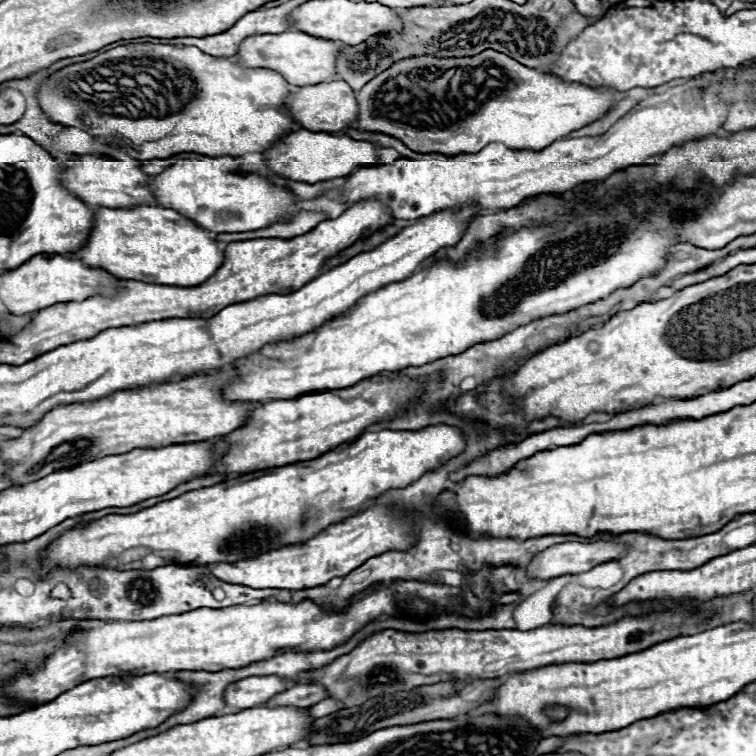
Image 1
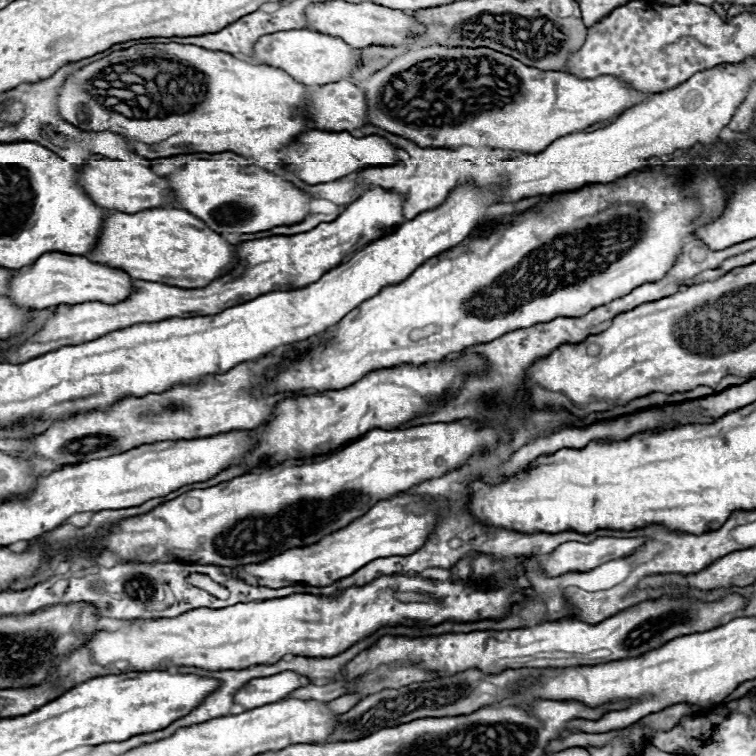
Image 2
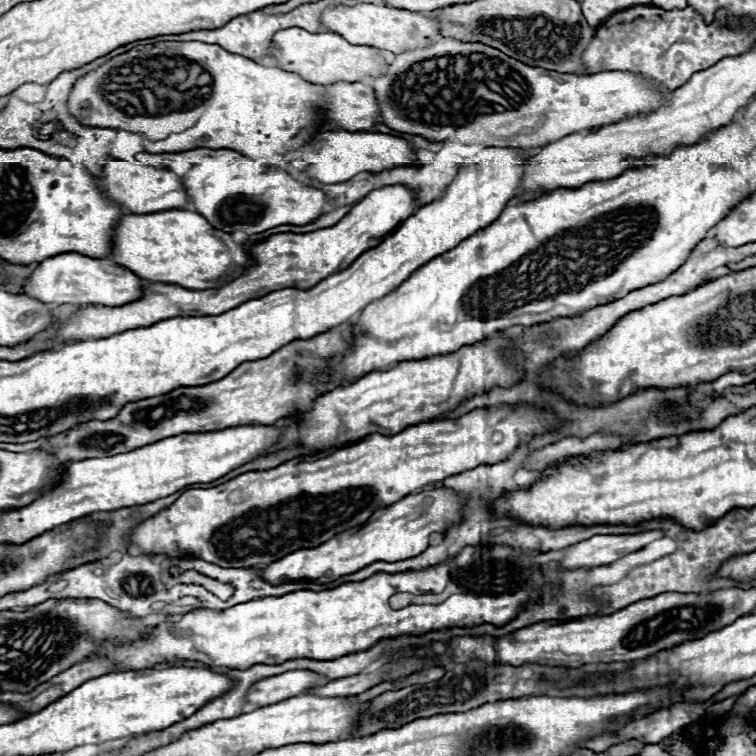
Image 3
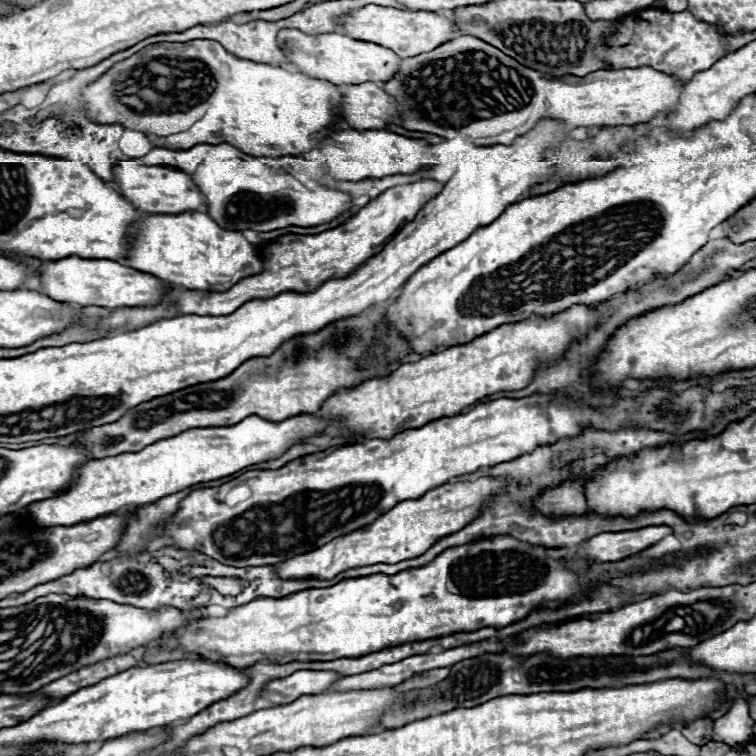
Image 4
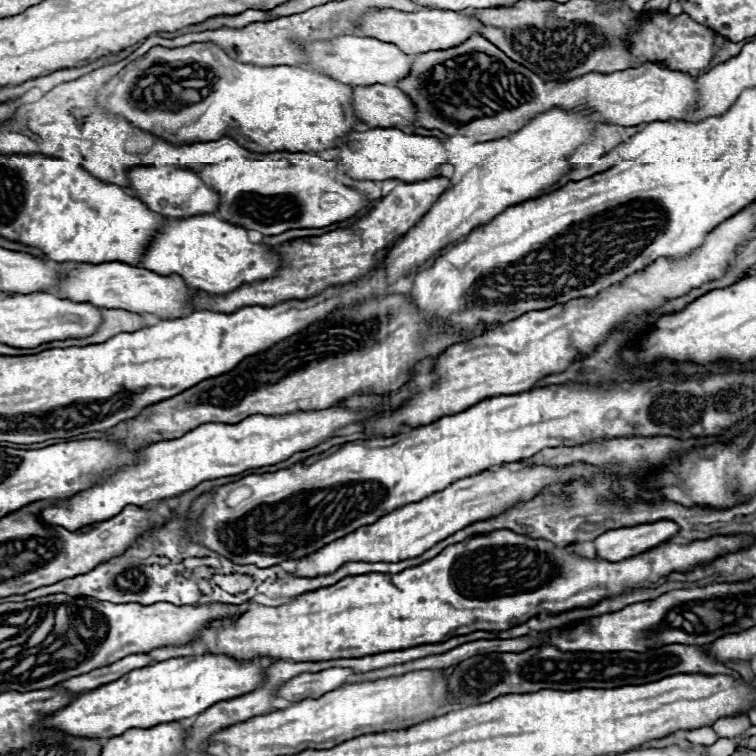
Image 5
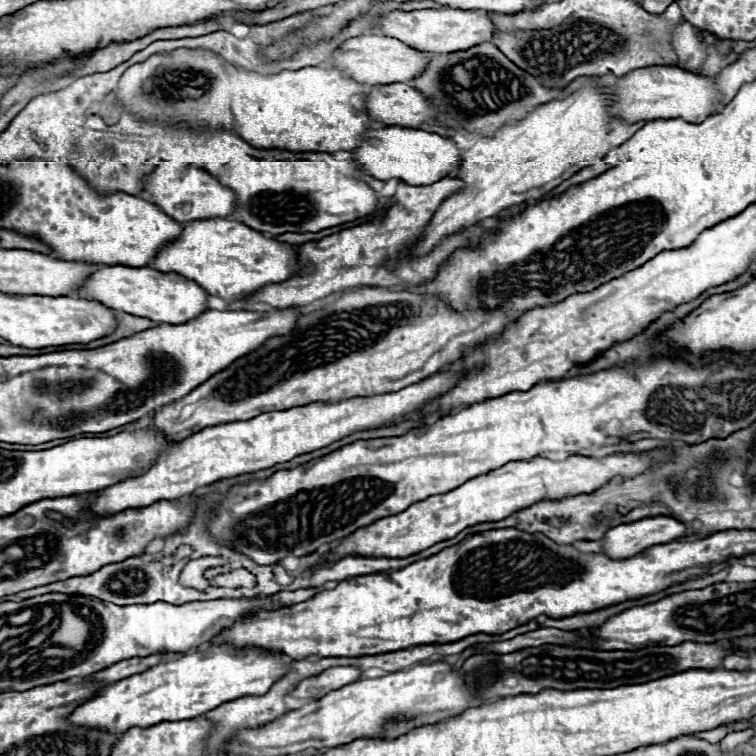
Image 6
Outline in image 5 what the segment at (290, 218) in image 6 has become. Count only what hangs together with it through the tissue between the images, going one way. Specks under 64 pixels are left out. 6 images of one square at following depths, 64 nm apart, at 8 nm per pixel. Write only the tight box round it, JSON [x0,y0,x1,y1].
[198,158,366,236]

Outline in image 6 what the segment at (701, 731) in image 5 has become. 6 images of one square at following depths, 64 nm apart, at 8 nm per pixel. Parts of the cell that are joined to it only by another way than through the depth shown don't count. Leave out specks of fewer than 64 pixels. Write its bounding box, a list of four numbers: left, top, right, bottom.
[690,728,728,744]

